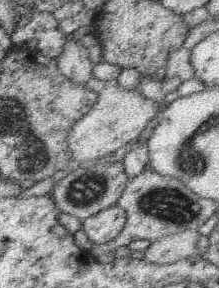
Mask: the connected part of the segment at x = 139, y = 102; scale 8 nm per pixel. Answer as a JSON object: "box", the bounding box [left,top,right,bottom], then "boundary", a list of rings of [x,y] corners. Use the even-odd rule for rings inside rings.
{"box":[67,78,164,163],"boundary":[[[117,78],[105,81],[94,80],[86,83],[85,86],[89,92],[97,94],[97,100],[91,106],[91,98],[89,98],[89,111],[67,134],[69,150],[73,154],[73,161],[77,163],[109,159],[119,148],[140,139],[151,120],[164,111],[161,104],[145,97],[138,88],[121,87]]]}

